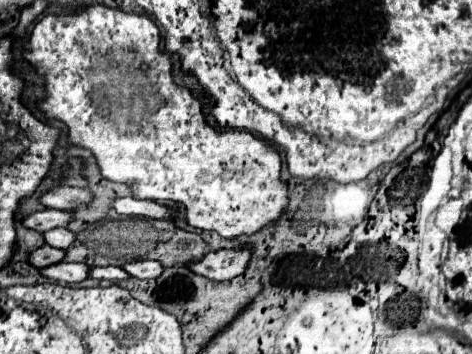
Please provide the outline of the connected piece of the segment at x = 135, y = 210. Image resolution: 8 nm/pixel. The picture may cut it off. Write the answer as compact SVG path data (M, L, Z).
M131 196L115 198L111 208L123 216L147 216L147 218L165 218L165 220L169 220L169 216L171 216L169 208L149 202L149 200L135 200Z

